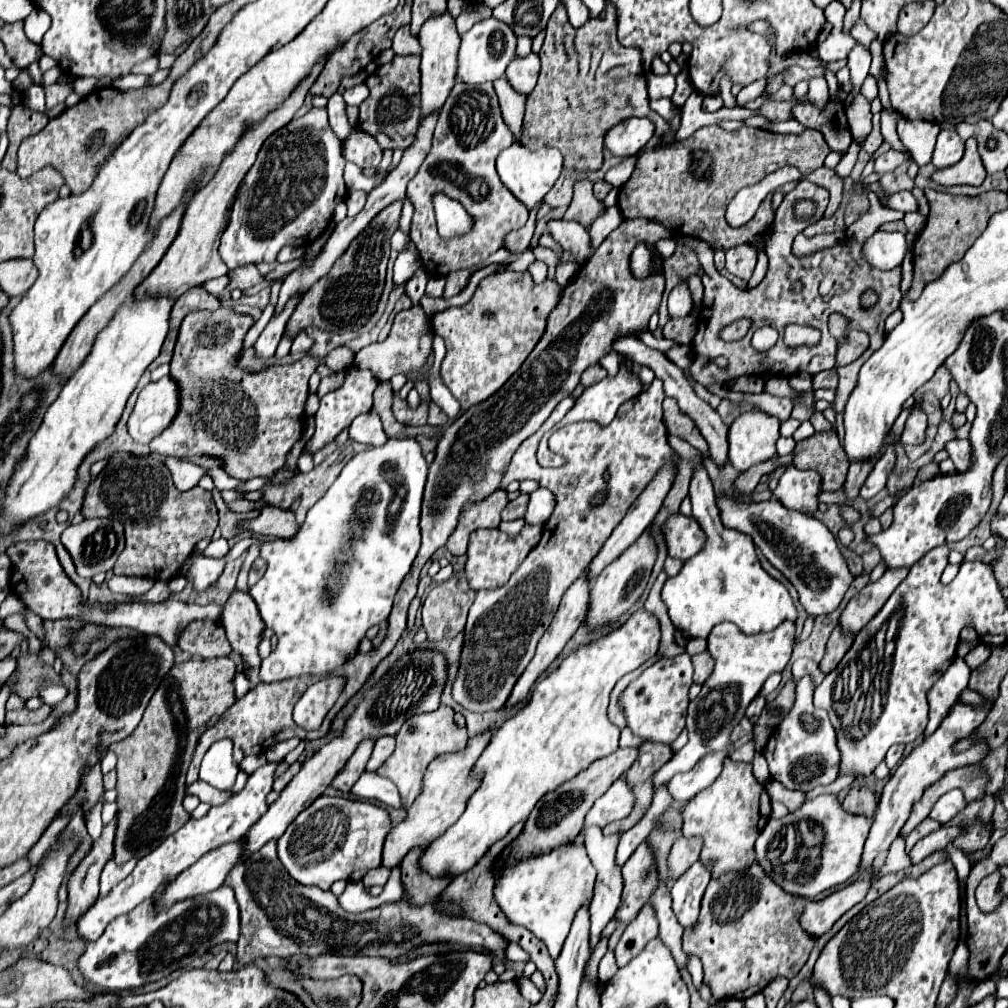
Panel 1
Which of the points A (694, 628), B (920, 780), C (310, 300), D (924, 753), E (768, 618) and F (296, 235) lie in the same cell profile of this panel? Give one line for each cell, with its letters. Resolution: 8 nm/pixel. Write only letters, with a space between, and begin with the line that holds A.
A E
B D
C
F

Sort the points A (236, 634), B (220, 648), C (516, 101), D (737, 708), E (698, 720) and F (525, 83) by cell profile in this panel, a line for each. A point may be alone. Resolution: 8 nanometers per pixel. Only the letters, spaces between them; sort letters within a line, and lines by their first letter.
A
B
C
D E
F

